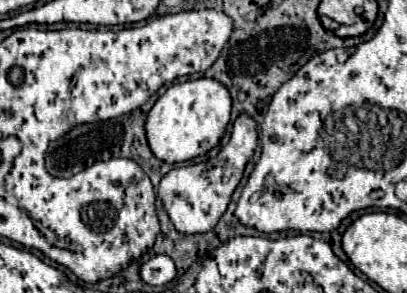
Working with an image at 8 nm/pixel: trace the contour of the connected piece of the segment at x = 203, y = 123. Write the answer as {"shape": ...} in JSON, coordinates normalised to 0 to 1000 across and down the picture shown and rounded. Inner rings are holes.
{"shape":[[[486,266],[418,294],[359,396],[359,471],[373,526],[413,560],[472,546],[521,512],[565,416],[565,314],[521,266]]]}

